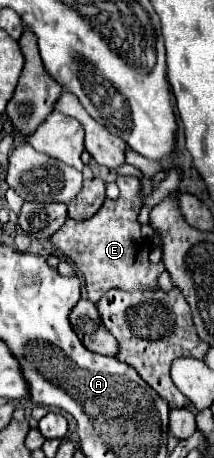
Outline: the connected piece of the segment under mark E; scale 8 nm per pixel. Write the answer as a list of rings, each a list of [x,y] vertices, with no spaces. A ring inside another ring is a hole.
[[[117,177],[117,187],[121,191],[117,201],[105,199],[103,207],[95,213],[95,217],[87,219],[87,221],[71,221],[67,219],[63,223],[63,227],[51,237],[51,241],[55,243],[55,247],[61,251],[61,255],[65,259],[69,259],[85,277],[85,287],[87,287],[87,297],[97,303],[101,299],[103,293],[107,293],[113,287],[125,289],[125,291],[135,291],[135,289],[153,289],[157,287],[157,277],[163,271],[163,265],[151,265],[147,255],[149,255],[149,241],[141,235],[141,225],[137,223],[137,215],[141,209],[141,187],[139,187],[139,179],[137,177]]]

